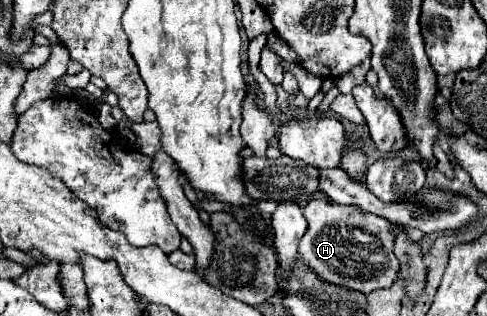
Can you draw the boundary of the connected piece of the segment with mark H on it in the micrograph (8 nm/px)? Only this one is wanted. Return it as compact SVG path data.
M311 201L303 215L309 223L303 239L299 241L301 259L325 281L349 287L359 293L371 293L375 289L391 287L397 279L397 257L393 255L393 233L391 221L383 219L379 223L379 237L369 235L375 223L371 223L371 215L363 215L355 205L337 205L325 201Z

